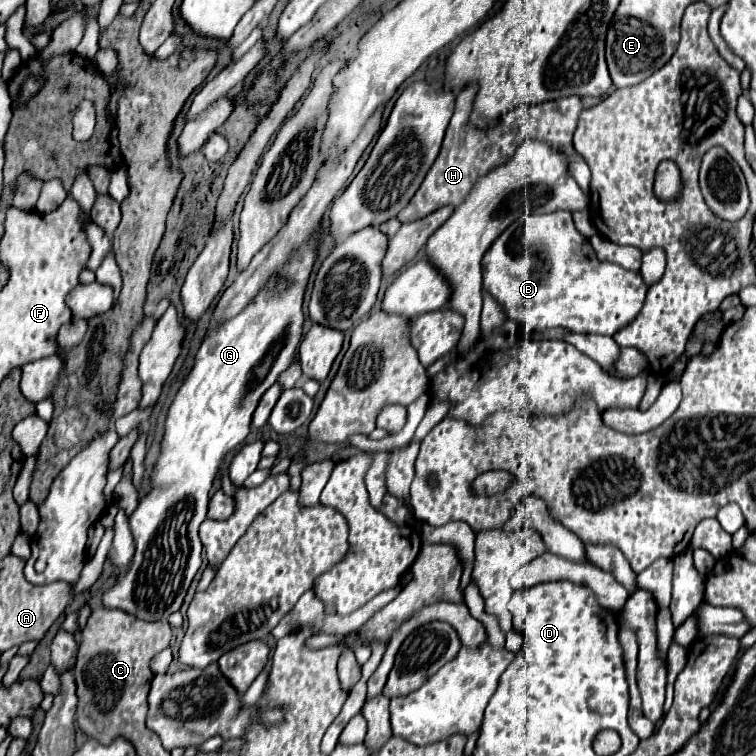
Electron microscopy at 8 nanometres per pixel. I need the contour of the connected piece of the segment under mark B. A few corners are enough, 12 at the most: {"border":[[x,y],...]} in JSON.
{"border":[[570,211],[514,221],[484,289],[527,334],[614,335],[636,271],[590,263]]}

